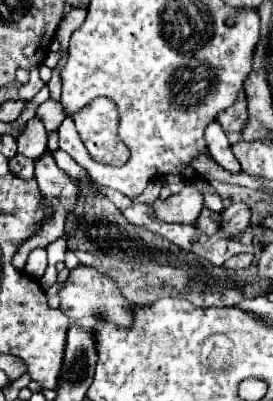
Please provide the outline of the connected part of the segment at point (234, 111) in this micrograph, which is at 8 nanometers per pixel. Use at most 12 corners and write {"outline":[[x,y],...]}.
{"outline":[[239,95],[233,107],[219,113],[225,133],[241,133],[247,123],[247,99]]}

